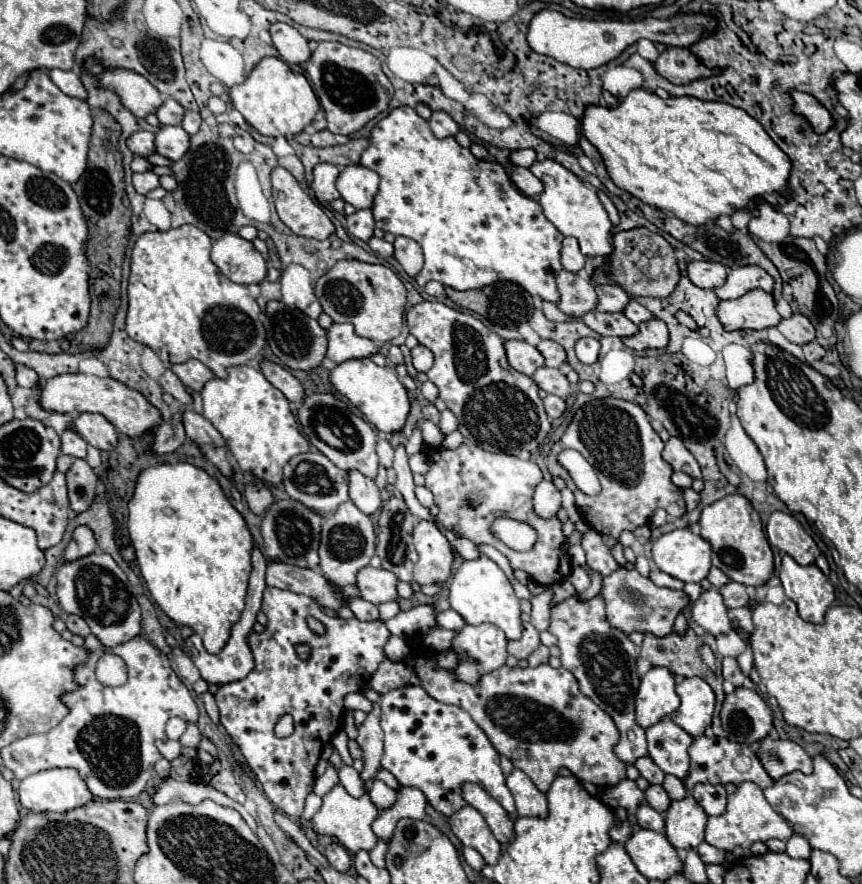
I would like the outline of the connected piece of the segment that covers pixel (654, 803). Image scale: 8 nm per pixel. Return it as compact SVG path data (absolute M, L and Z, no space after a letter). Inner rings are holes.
M650 785L650 787L644 791L644 795L646 795L646 803L648 803L652 809L656 809L658 813L664 813L664 811L668 809L668 805L670 805L670 797L668 797L668 793L662 789L662 785Z

